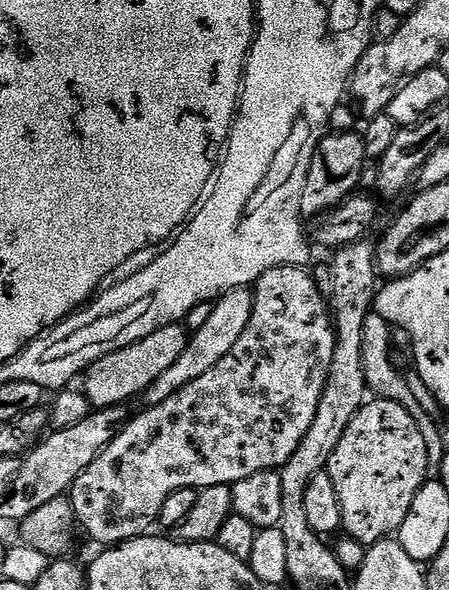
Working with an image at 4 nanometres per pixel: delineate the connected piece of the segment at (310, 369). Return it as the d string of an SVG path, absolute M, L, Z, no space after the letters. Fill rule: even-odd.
M282 265L281 267L273 267L273 271L265 271L265 275L261 275L261 279L256 281L253 286L255 302L253 303L253 315L249 319L249 327L245 327L241 339L237 339L237 344L233 346L233 351L229 351L229 355L225 355L225 359L221 359L221 363L217 363L217 367L213 367L213 371L205 371L205 375L201 375L201 379L193 379L193 383L189 383L189 387L181 387L181 391L177 391L177 395L173 395L169 399L165 399L165 403L157 403L150 407L144 408L144 413L139 413L130 418L127 426L117 435L117 439L113 439L113 443L109 443L109 447L105 447L105 451L101 451L101 455L97 459L93 459L93 463L89 463L89 467L85 467L85 471L81 471L81 475L71 484L69 490L69 500L71 502L72 511L75 514L75 520L78 528L84 529L93 540L99 544L99 547L110 547L120 545L122 541L132 541L134 537L142 537L148 532L147 529L152 524L158 522L161 515L161 507L165 507L165 499L169 499L169 495L173 495L173 491L181 491L182 489L208 489L209 487L217 487L218 485L235 485L241 479L249 479L249 475L257 475L261 471L278 471L282 469L285 463L289 463L289 458L293 456L293 451L297 451L297 447L301 447L301 439L305 439L305 431L309 431L309 427L313 423L313 415L317 415L317 403L321 403L321 391L325 391L325 383L329 375L329 363L333 363L333 351L335 350L335 330L333 328L333 318L329 312L329 301L321 295L317 289L317 283L314 282L312 274L306 268L297 265Z

